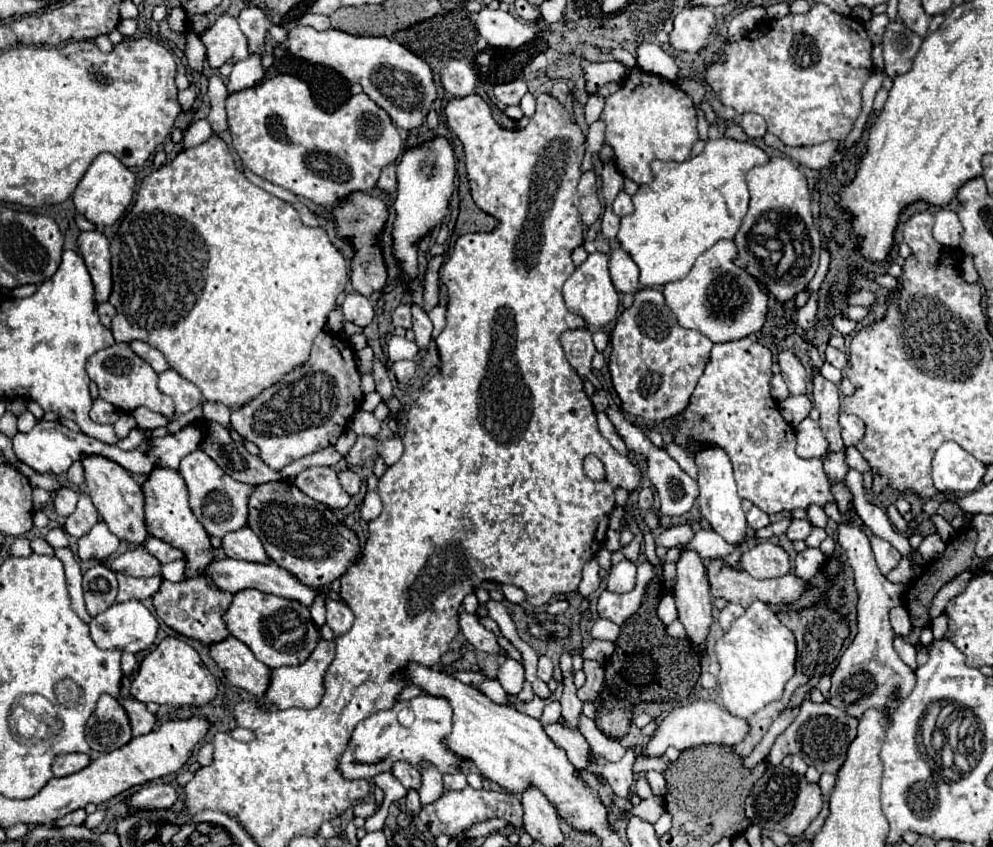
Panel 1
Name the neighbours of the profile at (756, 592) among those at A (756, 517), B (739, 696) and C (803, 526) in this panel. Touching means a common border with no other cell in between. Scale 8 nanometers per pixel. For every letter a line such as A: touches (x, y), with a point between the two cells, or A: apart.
A: apart
B: touches (760, 601)
C: apart

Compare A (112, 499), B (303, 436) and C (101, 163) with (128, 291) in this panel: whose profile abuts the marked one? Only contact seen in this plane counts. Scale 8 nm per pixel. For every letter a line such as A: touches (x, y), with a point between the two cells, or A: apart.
A: apart
B: touches (283, 375)
C: touches (133, 197)

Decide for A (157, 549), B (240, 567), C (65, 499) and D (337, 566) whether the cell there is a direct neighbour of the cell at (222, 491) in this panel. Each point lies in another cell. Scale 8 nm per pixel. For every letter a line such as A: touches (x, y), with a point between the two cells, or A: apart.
A: apart
B: apart
C: apart
D: touches (247, 505)

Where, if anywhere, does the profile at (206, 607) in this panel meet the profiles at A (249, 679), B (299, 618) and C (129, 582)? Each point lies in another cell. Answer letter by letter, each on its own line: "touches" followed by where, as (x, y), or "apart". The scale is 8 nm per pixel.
A: touches (219, 641)
B: touches (224, 612)
C: touches (157, 589)

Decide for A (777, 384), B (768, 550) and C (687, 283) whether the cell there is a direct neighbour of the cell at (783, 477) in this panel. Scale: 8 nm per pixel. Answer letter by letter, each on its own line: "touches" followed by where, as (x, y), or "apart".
A: touches (770, 392)
B: apart
C: touches (732, 340)

